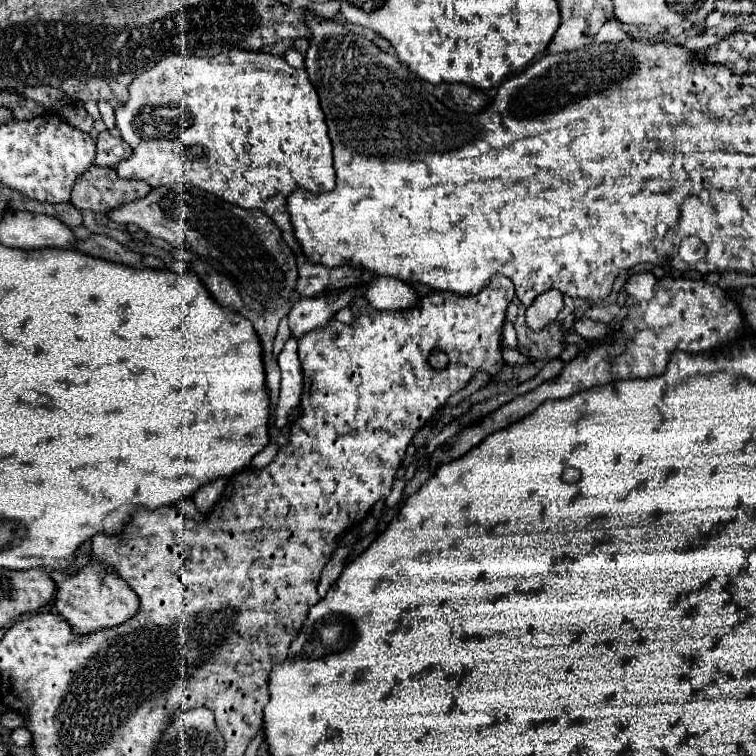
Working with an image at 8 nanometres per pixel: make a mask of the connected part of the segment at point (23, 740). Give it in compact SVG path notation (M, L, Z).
M17 728L11 730L10 740L18 747L29 747L32 742L32 735L25 728Z

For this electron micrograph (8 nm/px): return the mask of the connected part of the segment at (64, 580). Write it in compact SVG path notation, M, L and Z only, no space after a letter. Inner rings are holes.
M90 559L90 563L82 571L78 571L78 575L52 573L52 579L58 583L58 593L54 603L56 613L68 621L76 637L122 625L130 617L134 617L140 609L138 595L114 571L108 571L102 563L94 559Z

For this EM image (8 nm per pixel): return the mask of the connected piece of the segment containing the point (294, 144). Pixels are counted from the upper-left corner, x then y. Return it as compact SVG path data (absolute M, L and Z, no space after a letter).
M232 49L216 57L168 55L158 65L144 71L134 83L130 83L128 91L128 101L116 109L116 127L134 149L134 155L116 167L122 179L142 179L152 187L188 183L214 193L216 197L232 205L264 211L276 221L284 239L288 241L288 247L296 255L296 291L304 297L348 289L358 283L362 269L352 265L328 269L324 265L308 261L292 233L286 209L288 195L296 189L324 193L336 187L328 127L320 109L316 89L312 87L312 83L308 83L308 75L304 69L290 67L282 59L282 55L260 51Z

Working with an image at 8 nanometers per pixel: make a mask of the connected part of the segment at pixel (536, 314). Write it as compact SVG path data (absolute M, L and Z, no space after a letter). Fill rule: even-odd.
M544 291L526 309L526 323L528 323L528 327L534 329L534 331L544 329L562 311L562 305L564 303L562 303L562 293L560 291Z

